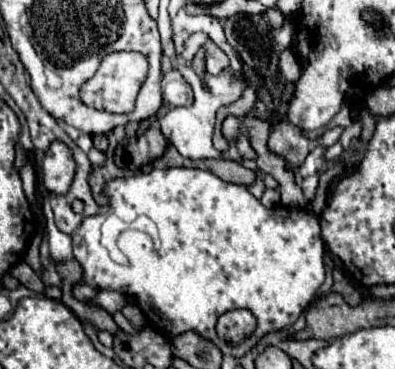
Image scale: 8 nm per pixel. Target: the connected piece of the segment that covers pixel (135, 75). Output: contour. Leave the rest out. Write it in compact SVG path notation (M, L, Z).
M137 52L110 53L108 57L104 57L102 65L104 67L100 67L100 71L104 71L104 77L102 79L94 77L85 82L79 92L80 98L88 107L94 109L110 113L130 113L134 109L136 97L148 73L146 57Z

